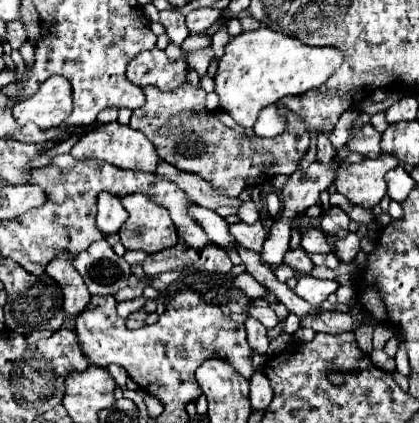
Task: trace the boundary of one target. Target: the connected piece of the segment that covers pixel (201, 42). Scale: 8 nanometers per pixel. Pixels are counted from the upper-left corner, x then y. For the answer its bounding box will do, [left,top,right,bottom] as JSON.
[181,33,212,53]

